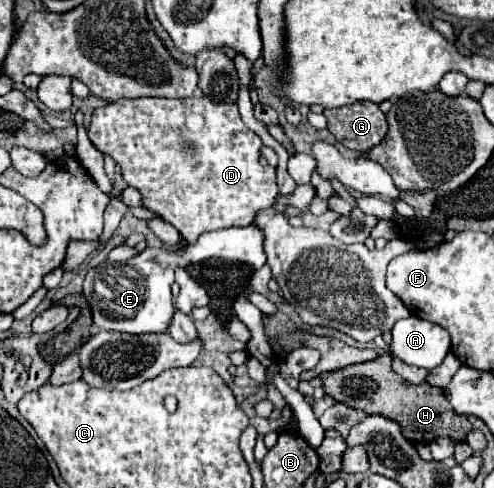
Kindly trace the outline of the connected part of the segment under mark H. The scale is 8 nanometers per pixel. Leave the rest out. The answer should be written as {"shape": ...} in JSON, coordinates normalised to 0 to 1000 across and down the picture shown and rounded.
{"shape":[[[775,725],[763,738],[751,742],[731,742],[731,746],[711,746],[694,758],[662,762],[650,770],[658,807],[678,816],[682,824],[694,824],[711,836],[735,840],[739,848],[775,848],[800,865],[812,869],[816,889],[824,902],[848,910],[868,910],[881,898],[909,898],[925,910],[945,902],[945,889],[957,881],[953,865],[945,861],[941,848],[917,844],[913,828],[905,828],[901,803],[893,795],[868,791],[864,783],[836,791],[820,783],[796,754],[791,754],[791,730]]]}

